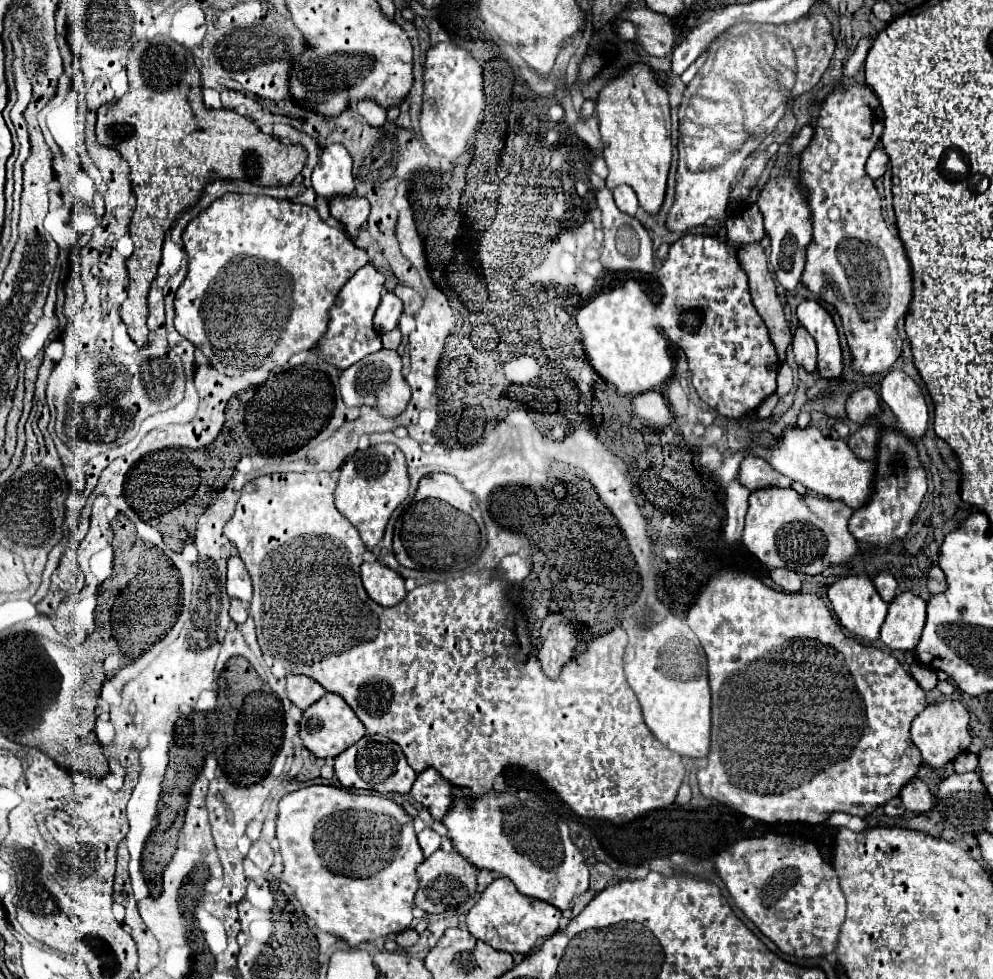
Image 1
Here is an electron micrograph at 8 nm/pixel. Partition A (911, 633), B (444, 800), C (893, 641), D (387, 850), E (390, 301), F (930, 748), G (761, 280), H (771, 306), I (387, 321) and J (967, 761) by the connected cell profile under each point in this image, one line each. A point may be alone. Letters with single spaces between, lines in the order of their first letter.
A C
B
D
E I
F
G H
J

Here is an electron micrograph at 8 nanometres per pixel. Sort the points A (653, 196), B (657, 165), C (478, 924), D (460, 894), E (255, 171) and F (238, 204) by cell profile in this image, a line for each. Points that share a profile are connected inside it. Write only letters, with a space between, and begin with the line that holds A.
A B
C
D
E
F

